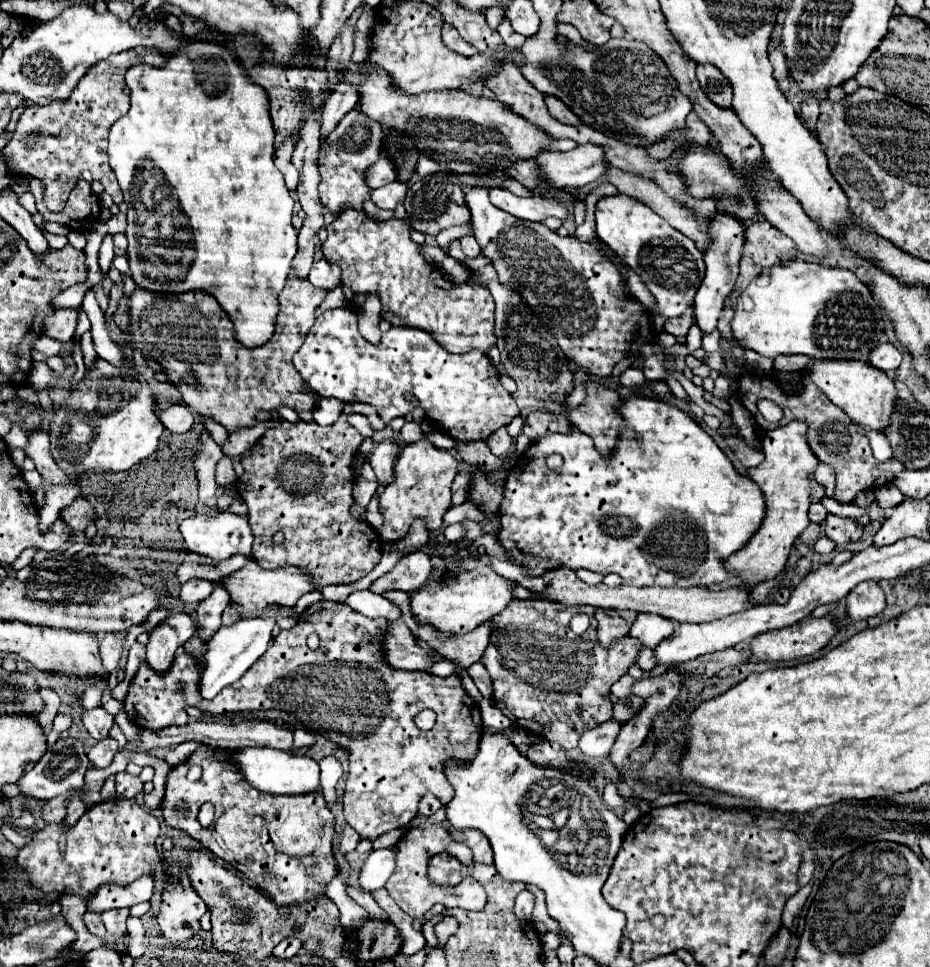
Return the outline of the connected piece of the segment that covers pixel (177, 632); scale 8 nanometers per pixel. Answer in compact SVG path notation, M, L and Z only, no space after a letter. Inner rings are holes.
M171 614L163 624L159 624L147 642L147 666L157 672L165 674L175 658L175 650L183 646L195 634L195 626L189 614Z

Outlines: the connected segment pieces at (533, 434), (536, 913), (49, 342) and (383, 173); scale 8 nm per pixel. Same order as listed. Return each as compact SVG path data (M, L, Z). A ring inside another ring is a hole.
M529 412L523 424L523 434L529 436L529 440L537 440L543 434L555 434L555 432L569 432L569 422L563 420L559 416L557 422L557 414L549 414L549 412Z
M527 884L527 890L531 890L535 894L535 910L533 910L533 920L539 920L543 922L547 928L559 928L555 920L551 920L551 916L547 914L547 908L545 908L545 896L543 892L537 888L537 886L531 886Z
M39 336L33 344L33 352L31 352L31 358L35 362L45 362L49 356L57 356L61 354L63 350L63 344L59 344L57 340L49 338L49 336Z
M381 156L375 164L369 166L369 172L365 172L365 180L367 180L369 188L379 188L379 186L385 186L389 182L395 182L397 170L393 168L393 164L387 156Z

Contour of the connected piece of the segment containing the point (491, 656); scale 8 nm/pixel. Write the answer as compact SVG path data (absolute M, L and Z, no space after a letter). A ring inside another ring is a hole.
M513 600L501 616L493 616L493 632L481 658L493 680L493 702L513 726L527 728L537 738L557 742L565 750L577 748L585 730L611 720L613 704L607 700L607 692L637 662L639 648L643 648L639 640L627 636L605 650L595 636L594 613L591 606L563 608L561 620L553 622L543 618L527 600ZM581 612L591 616L591 626L583 636L573 636L563 620ZM577 708L583 708L583 714L577 714Z

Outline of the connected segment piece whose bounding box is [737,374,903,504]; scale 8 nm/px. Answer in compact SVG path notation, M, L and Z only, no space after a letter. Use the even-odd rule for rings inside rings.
M743 374L739 378L739 400L741 404L751 412L751 416L755 418L755 422L763 428L763 430L773 430L775 426L783 426L787 424L789 420L799 420L799 422L805 422L807 424L807 440L809 440L809 448L813 448L815 456L819 462L823 464L829 464L833 466L835 470L835 476L837 476L837 486L835 486L835 494L833 498L839 502L839 504L851 504L857 494L861 490L875 490L883 484L889 484L901 470L903 470L903 464L899 460L889 460L889 462L877 462L873 458L873 452L871 452L871 444L869 440L857 432L857 428L841 418L837 420L835 418L835 406L831 404L831 400L827 400L821 390L811 382L811 378L807 374L801 374L801 382L803 382L803 388L799 390L793 390L793 392L787 392L783 390L775 378L763 374ZM761 398L769 398L773 400L775 404L779 404L785 412L783 420L777 422L777 424L769 424L763 420L763 416L759 414L757 410L757 400Z

